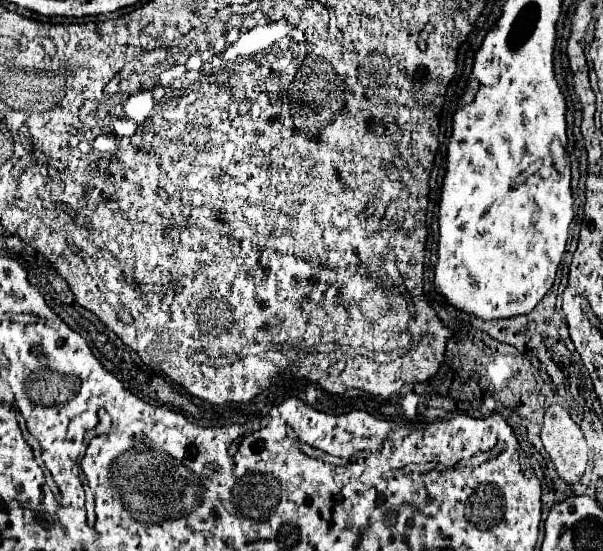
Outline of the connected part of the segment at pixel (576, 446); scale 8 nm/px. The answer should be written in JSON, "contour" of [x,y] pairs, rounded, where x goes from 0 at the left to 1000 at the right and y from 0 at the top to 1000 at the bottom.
{"contour":[[[910,737],[904,744],[897,799],[924,860],[944,882],[960,875],[973,846],[973,806],[964,777],[947,762],[937,740]]]}

